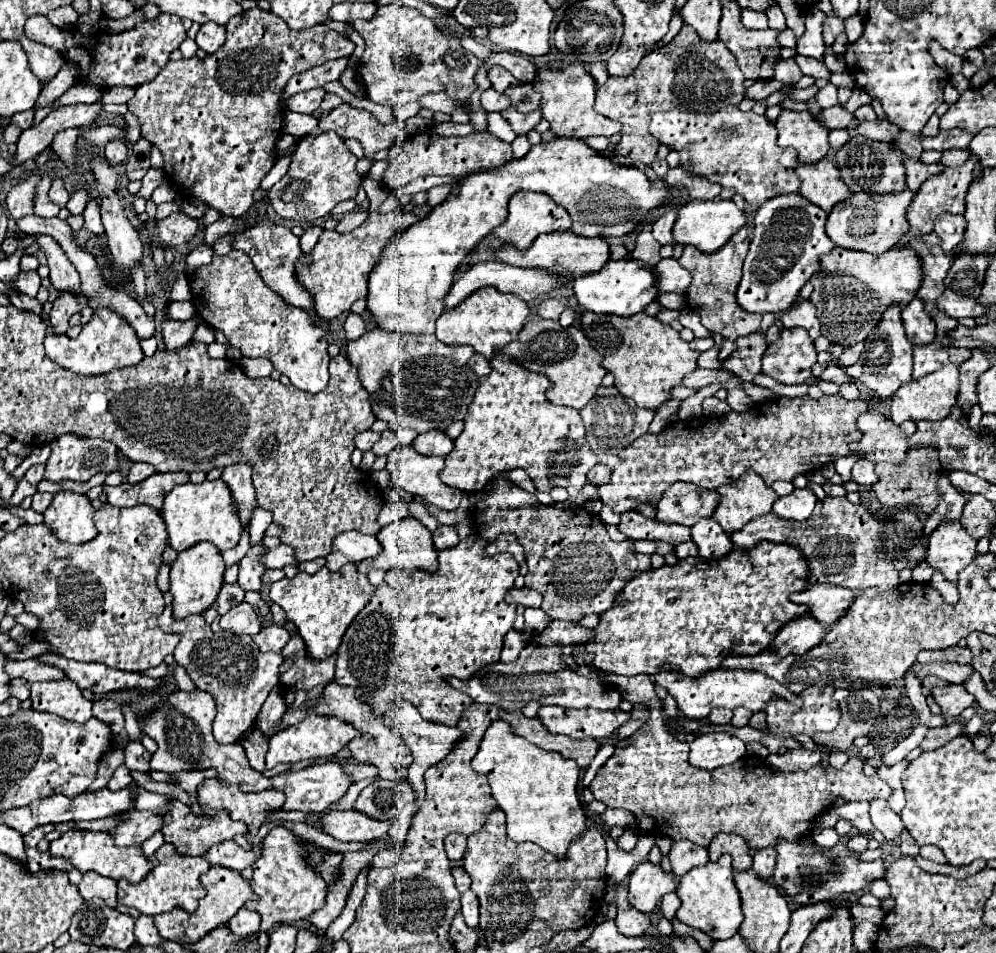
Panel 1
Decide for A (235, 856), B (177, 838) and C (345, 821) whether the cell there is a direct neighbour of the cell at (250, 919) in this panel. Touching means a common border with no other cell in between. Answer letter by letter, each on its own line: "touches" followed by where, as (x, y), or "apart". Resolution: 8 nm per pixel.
A: apart
B: apart
C: apart

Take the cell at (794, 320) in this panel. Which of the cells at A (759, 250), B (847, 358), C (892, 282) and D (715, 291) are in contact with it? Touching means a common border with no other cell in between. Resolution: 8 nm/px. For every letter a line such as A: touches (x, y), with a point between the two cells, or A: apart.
A: touches (790, 308)
B: apart
C: touches (817, 315)
D: apart

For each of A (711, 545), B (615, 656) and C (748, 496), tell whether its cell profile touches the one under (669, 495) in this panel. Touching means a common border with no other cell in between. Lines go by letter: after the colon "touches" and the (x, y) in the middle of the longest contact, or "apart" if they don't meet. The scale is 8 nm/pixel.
A: touches (701, 519)
B: apart
C: touches (718, 502)

